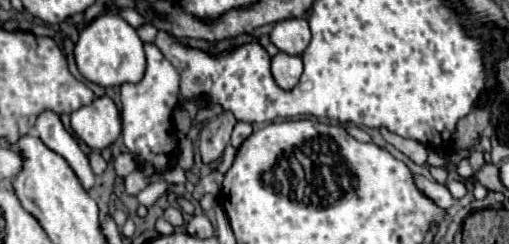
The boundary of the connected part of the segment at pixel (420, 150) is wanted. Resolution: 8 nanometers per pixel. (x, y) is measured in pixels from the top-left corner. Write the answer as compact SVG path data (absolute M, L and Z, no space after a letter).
M380 127L380 133L382 133L382 137L384 137L390 145L394 145L398 151L402 151L404 155L408 155L408 157L410 157L412 161L416 161L418 165L424 165L424 163L426 163L426 157L428 157L428 147L426 147L426 145L420 145L418 141L408 141L408 139L396 135L396 133L390 133L390 131L384 129L384 127Z

